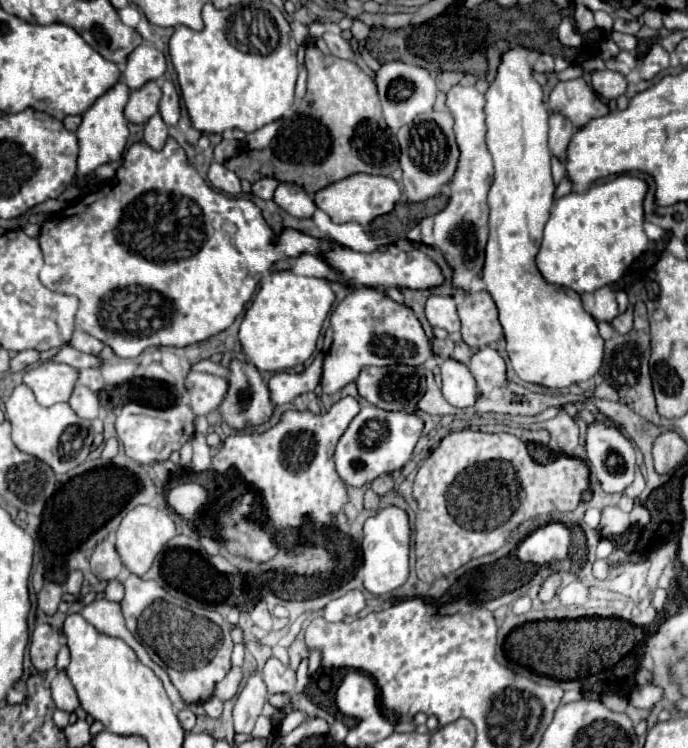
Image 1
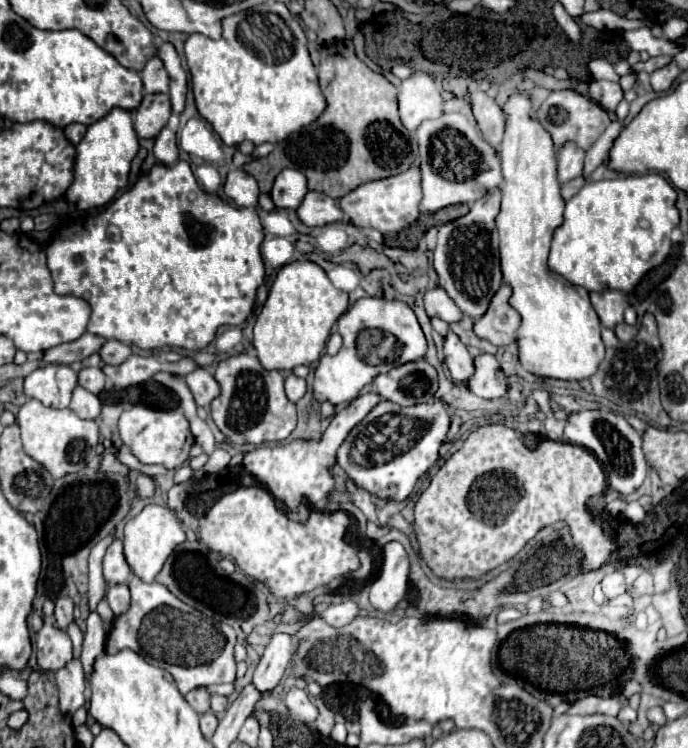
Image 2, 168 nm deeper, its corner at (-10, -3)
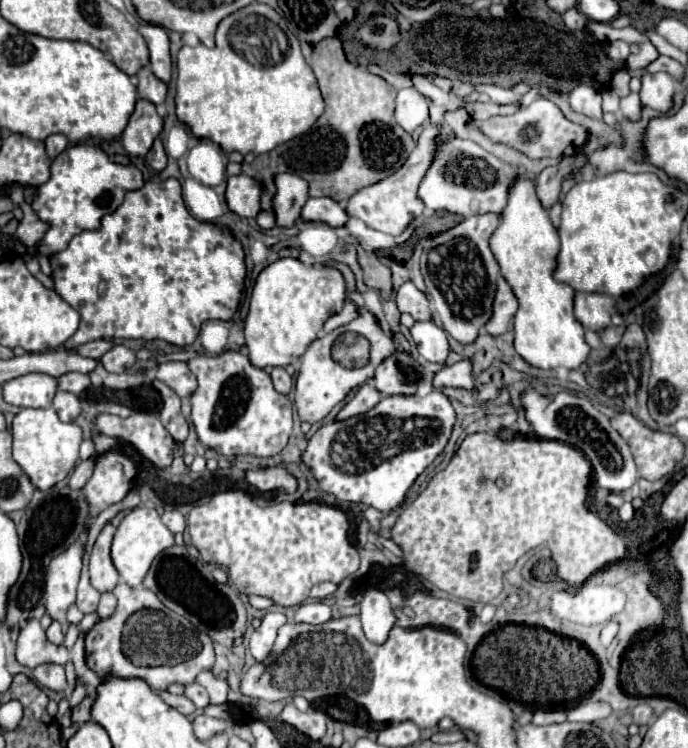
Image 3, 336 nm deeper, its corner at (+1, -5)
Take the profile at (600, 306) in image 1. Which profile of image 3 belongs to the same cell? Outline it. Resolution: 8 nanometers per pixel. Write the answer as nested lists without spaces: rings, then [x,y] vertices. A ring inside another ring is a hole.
[[[576,293],[574,315],[584,329],[602,331],[610,325],[614,299],[604,293]]]

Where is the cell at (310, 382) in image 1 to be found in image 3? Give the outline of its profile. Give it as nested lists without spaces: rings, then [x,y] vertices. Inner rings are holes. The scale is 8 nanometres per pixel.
[[[274,367],[270,371],[270,377],[272,377],[274,387],[276,387],[278,393],[282,393],[282,395],[288,395],[290,393],[290,389],[292,389],[292,377],[282,367]]]

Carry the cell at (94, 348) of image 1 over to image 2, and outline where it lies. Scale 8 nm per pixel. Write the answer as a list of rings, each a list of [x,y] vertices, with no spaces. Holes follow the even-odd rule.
[[[107,341],[103,345],[103,351],[99,351],[99,355],[103,357],[103,361],[107,365],[121,365],[121,363],[125,363],[133,355],[133,351],[131,351],[131,345],[127,345],[127,343]]]

